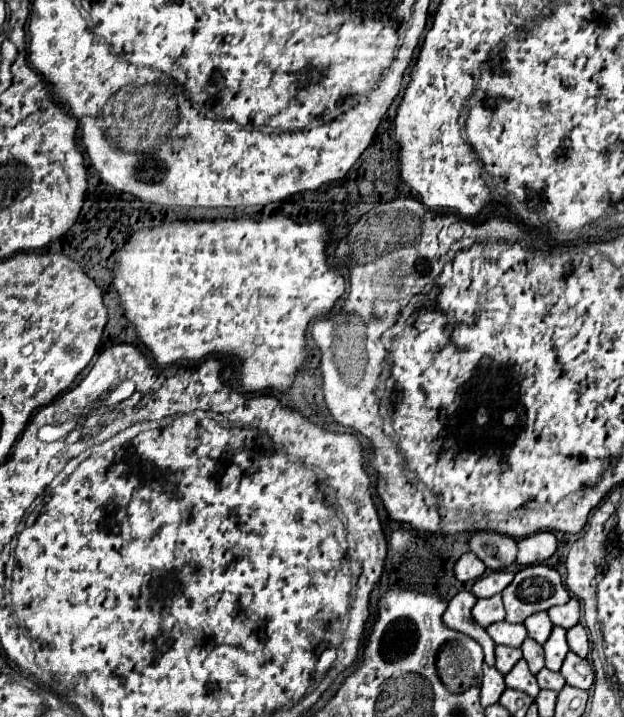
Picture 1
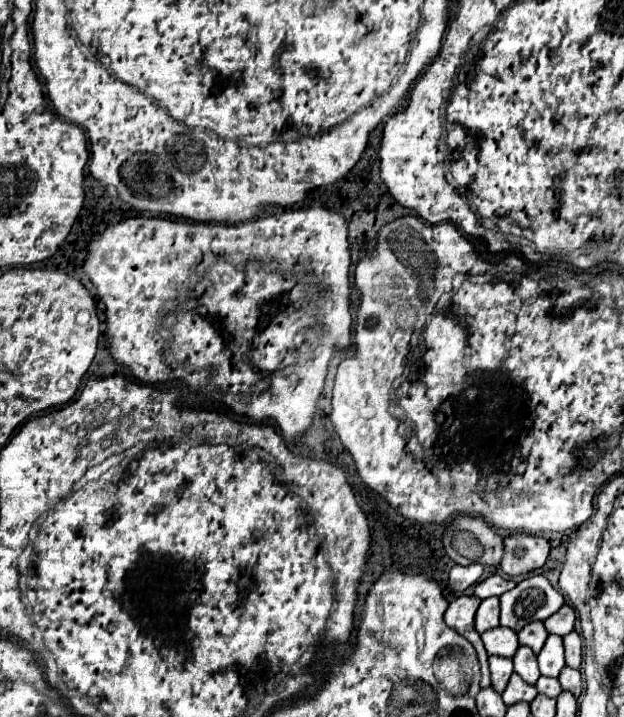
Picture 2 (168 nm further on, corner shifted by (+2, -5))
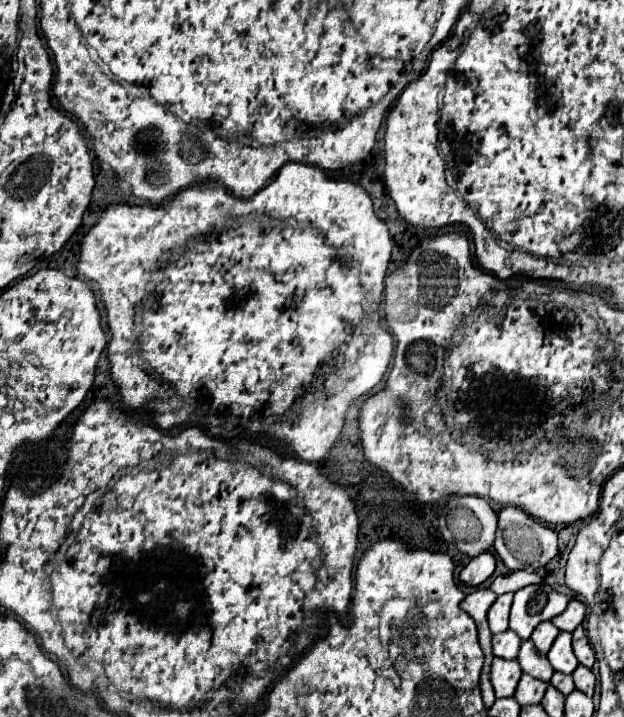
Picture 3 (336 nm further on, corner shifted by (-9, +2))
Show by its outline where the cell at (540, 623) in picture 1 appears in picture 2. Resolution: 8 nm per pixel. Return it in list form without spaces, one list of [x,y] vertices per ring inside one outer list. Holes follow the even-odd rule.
[[[532,622],[532,624],[524,626],[524,628],[518,632],[520,644],[532,648],[534,654],[538,654],[538,652],[542,650],[546,638],[548,638],[548,632],[546,632],[546,628],[544,628],[542,622]]]

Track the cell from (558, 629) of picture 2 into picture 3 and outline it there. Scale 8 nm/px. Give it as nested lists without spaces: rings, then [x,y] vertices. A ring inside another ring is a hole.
[[[573,599],[573,601],[569,601],[567,609],[551,621],[561,631],[575,631],[575,627],[579,627],[583,623],[583,619],[585,619],[585,605],[577,599]]]

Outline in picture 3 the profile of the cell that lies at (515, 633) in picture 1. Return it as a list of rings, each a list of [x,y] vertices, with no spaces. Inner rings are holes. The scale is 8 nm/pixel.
[[[511,629],[493,635],[493,653],[497,657],[517,659],[519,647],[521,647],[521,637],[515,635],[515,631],[511,631]]]

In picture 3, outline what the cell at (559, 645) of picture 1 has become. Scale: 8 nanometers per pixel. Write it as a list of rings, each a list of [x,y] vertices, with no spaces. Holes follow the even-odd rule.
[[[563,631],[557,635],[551,651],[547,653],[551,665],[555,671],[561,671],[561,673],[573,673],[575,667],[579,665],[575,653],[573,653],[573,647],[571,647],[571,633]]]

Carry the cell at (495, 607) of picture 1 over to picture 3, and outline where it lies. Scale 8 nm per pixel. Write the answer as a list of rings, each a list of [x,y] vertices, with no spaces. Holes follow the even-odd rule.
[[[505,593],[505,595],[497,597],[495,605],[491,605],[491,609],[489,609],[489,629],[491,629],[491,633],[501,633],[501,631],[507,629],[511,599],[513,599],[513,593]]]

